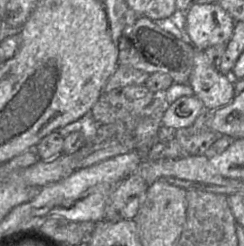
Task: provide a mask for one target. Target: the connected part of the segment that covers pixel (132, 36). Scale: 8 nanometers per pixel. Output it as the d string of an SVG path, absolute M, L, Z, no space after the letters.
M137 17L119 39L118 64L128 65L152 74L168 74L174 83L188 83L193 68L195 47L187 39L179 39L159 27L154 20Z

